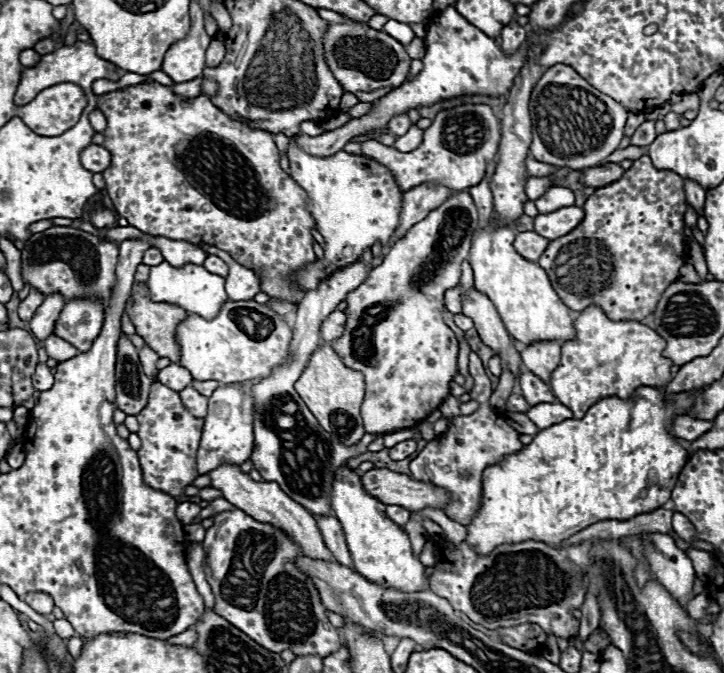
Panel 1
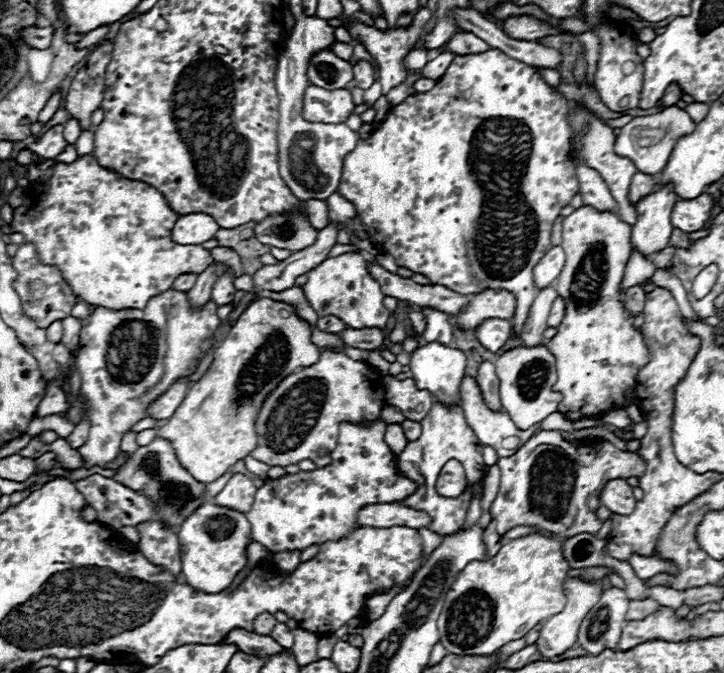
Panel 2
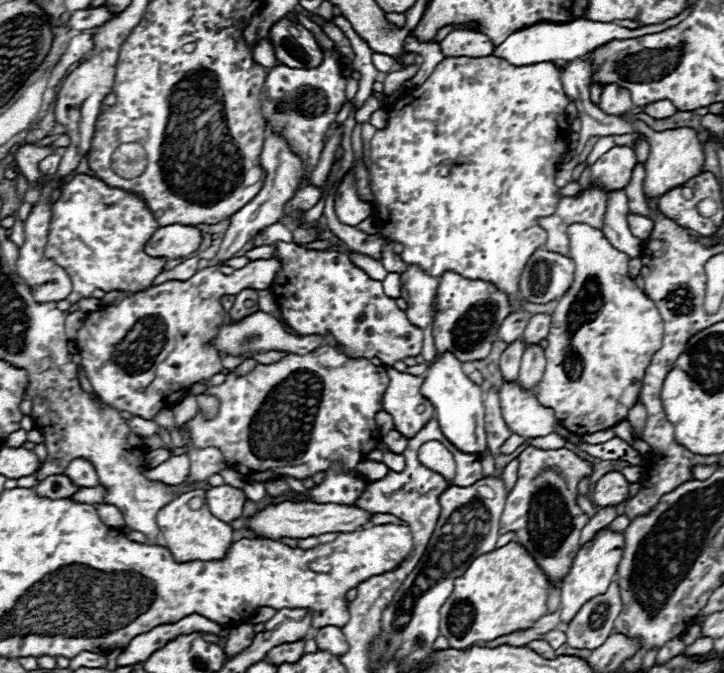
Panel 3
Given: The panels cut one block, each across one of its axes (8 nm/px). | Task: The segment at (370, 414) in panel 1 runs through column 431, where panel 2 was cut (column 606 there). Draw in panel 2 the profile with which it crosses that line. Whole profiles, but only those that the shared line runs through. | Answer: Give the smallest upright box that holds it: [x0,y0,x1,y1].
[544,206,652,422]

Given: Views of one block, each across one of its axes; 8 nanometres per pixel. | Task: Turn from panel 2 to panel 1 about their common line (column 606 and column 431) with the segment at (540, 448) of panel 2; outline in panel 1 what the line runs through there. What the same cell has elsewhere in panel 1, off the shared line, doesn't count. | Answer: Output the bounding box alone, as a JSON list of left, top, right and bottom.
[410,352,524,524]

